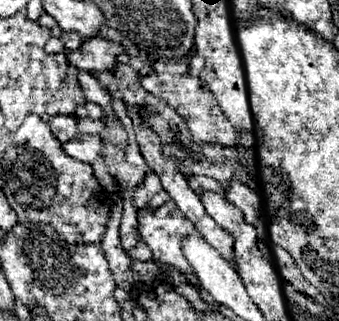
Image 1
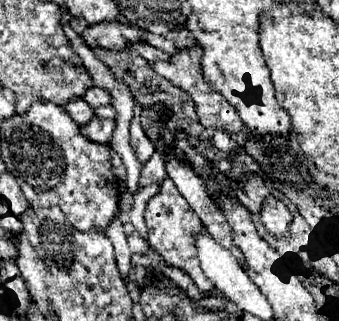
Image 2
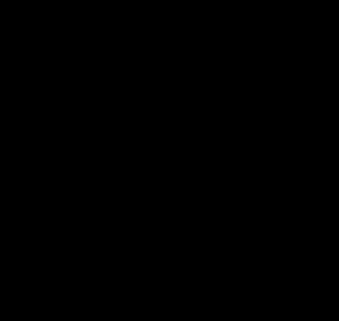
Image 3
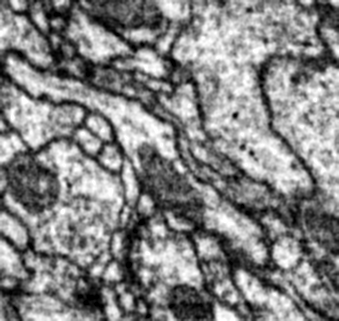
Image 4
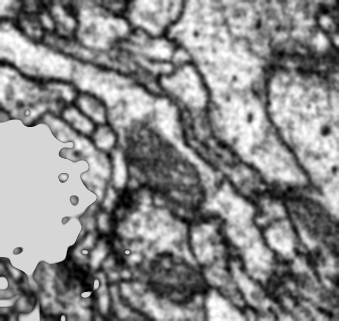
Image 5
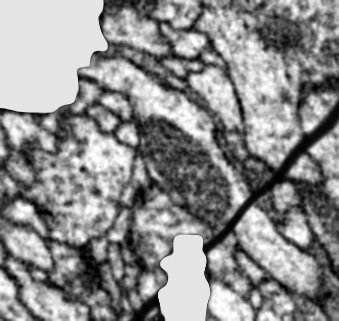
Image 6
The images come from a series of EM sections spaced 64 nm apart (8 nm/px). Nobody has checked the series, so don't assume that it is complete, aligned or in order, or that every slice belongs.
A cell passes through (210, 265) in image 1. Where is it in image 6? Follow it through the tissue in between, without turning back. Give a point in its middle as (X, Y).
(228, 307)

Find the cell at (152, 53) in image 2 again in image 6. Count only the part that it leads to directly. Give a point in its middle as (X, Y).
(179, 67)

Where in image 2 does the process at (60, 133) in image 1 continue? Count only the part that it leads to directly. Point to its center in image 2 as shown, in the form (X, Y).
(82, 113)

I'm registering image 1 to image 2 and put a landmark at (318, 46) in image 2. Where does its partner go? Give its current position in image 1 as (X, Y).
(297, 67)

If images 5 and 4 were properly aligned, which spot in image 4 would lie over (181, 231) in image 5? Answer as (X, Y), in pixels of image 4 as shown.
(192, 256)

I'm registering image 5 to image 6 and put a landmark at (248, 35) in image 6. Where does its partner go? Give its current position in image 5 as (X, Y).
(224, 37)

